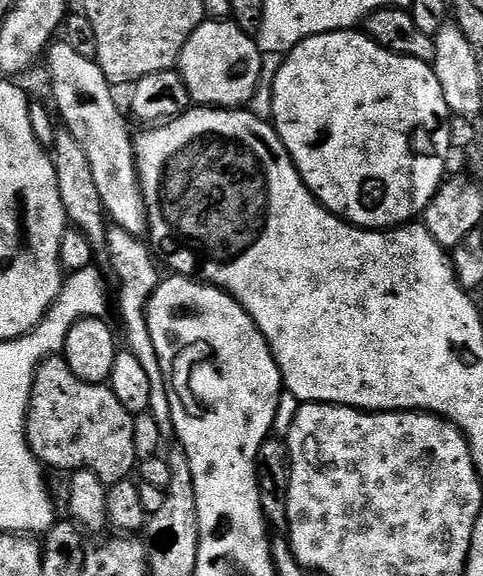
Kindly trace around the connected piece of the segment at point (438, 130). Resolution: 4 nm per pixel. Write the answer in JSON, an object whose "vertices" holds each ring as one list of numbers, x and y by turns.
{"vertices":[[358,29,348,31,329,31,323,35,313,35,304,42,296,44,283,58,276,73,274,85,274,113,272,122,275,131,282,139,286,152,292,157,300,177,306,187,317,197,322,206,327,207,339,219,367,229,393,229,417,220,426,207,438,194,440,186,447,178,446,158,452,154,450,146,450,120,448,101,444,101,444,89,440,89,440,81,436,77,431,64,413,59,407,55,397,55,370,38]]}

